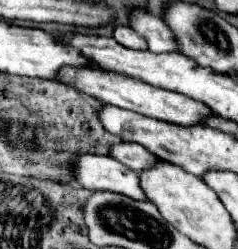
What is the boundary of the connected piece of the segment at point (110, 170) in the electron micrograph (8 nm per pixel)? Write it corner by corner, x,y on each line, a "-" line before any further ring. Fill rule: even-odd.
79,154
75,164
75,180
87,190
107,190
125,194
133,200
147,200
139,184
139,174
111,156

